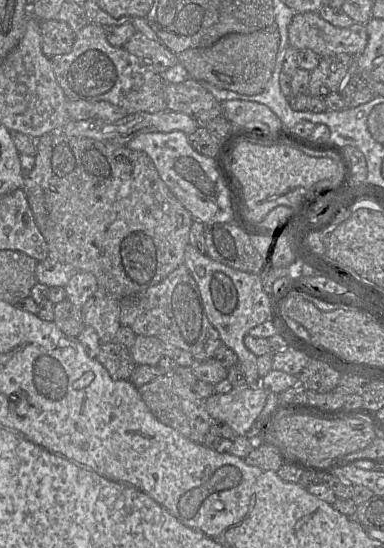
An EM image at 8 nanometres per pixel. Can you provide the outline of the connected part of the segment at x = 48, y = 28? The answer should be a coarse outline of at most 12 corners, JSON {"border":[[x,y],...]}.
{"border":[[58,19],[39,20],[48,59],[72,50],[75,33]]}

